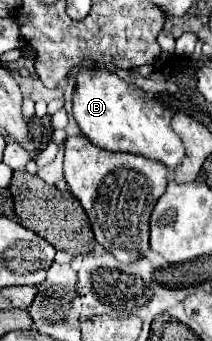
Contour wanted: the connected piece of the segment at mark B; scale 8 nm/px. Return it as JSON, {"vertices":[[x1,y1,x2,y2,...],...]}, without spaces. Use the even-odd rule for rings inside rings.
{"vertices":[[107,69,79,71,77,89,73,95,73,117,83,135,101,149,141,155,163,163,169,171,173,171,185,155,181,139,171,129,173,113,155,99,149,99,139,87]]}

